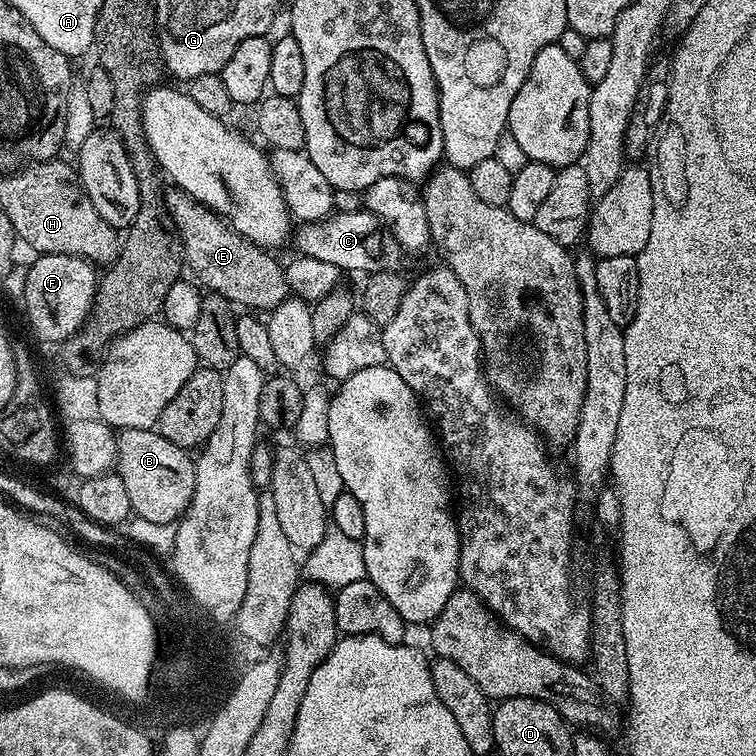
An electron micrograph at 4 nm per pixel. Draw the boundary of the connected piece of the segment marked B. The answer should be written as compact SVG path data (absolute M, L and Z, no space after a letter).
M122 428L115 433L117 458L115 467L132 495L132 510L149 522L176 524L190 506L194 494L195 459L189 449L174 446L155 428Z

